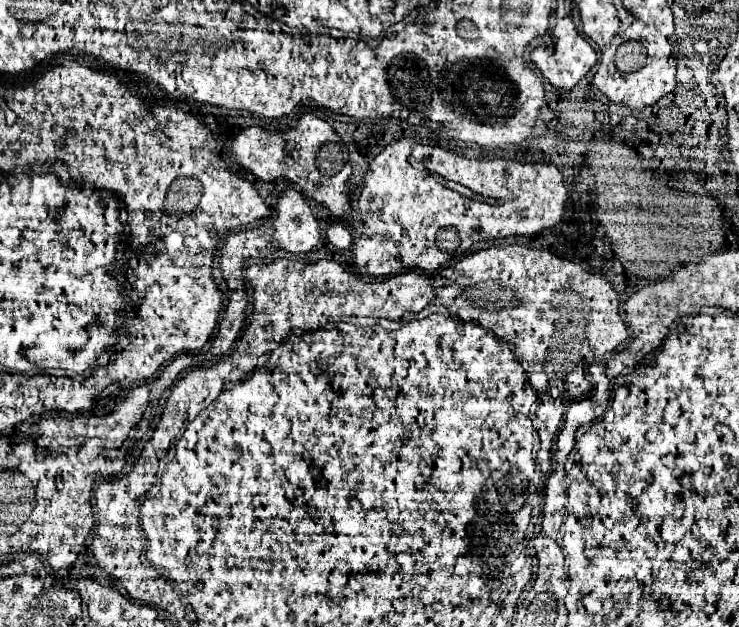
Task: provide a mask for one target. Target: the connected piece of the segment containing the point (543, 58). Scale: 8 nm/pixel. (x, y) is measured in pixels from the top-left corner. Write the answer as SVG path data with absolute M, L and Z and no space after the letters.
M561 5L556 10L556 29L552 33L552 45L536 47L532 51L532 61L554 87L558 87L558 89L572 89L596 65L596 51L576 31L571 17L569 14L564 13L564 8Z

